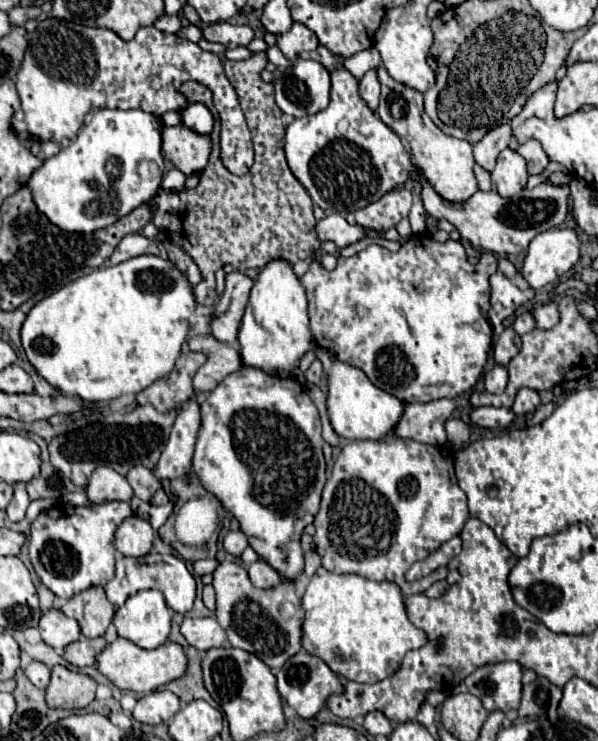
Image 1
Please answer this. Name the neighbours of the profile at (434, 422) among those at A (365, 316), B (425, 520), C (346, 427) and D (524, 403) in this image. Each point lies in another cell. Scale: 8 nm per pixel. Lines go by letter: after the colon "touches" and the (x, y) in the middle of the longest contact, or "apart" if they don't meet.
A: touches (431, 400)
B: touches (418, 441)
C: touches (399, 420)
D: apart

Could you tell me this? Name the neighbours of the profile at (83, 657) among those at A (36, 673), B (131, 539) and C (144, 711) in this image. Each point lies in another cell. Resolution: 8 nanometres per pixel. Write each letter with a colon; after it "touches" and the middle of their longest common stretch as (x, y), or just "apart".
A: apart
B: apart
C: apart

